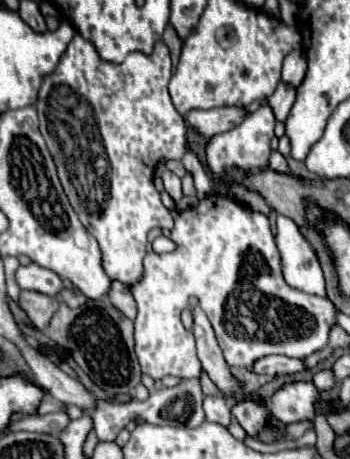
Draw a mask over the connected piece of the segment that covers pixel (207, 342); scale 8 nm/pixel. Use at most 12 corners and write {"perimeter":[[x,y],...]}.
{"perimeter":[[200,306],[192,308],[198,358],[210,380],[236,396],[214,330]]}

